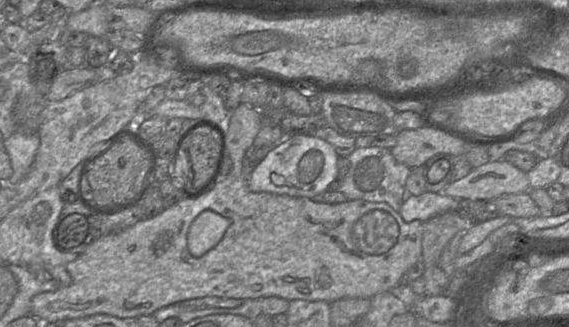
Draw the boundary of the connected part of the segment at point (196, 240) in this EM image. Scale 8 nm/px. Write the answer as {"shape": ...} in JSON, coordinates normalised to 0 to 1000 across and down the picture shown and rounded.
{"shape":[[[360,642],[337,679],[329,716],[329,752],[339,786],[353,786],[376,758],[404,691],[404,673],[387,654]]]}

